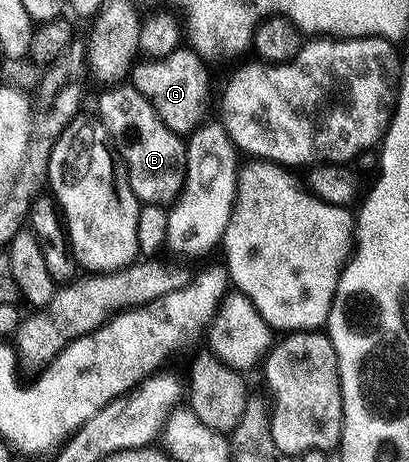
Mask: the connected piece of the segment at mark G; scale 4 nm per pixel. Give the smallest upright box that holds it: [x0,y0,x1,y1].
[131,48,209,136]

